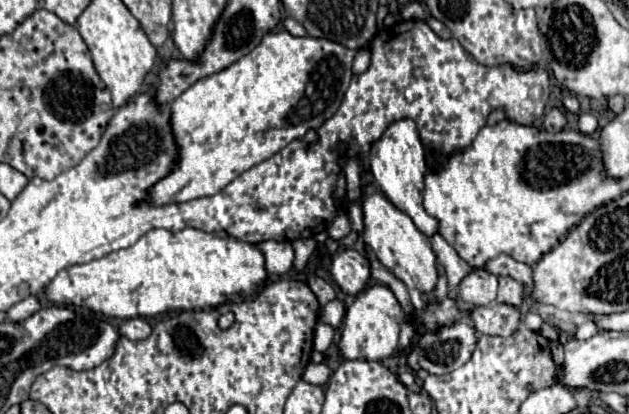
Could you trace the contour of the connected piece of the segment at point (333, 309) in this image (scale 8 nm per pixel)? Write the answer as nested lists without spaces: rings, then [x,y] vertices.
[[[333,299],[333,301],[329,301],[329,303],[323,307],[323,313],[321,313],[319,321],[331,325],[333,329],[337,329],[343,321],[343,315],[345,315],[345,305],[343,305],[339,299]]]

